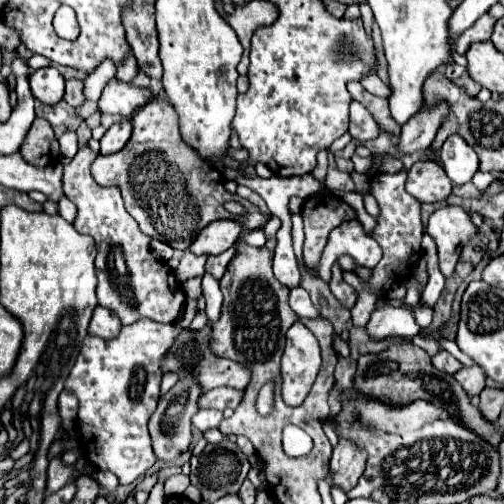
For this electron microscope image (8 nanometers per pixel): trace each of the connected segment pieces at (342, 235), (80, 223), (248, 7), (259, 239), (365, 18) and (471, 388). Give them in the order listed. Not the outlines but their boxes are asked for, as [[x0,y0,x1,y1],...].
[[316,219,382,275],[64,145,186,325],[226,1,278,75],[237,231,267,247],[360,3,374,35],[454,365,486,397]]

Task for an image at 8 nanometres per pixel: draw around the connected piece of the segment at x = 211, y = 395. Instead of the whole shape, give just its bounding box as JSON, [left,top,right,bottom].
[198,387,242,411]

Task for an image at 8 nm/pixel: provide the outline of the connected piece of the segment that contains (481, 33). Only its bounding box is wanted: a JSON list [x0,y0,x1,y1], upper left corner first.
[454,15,496,55]

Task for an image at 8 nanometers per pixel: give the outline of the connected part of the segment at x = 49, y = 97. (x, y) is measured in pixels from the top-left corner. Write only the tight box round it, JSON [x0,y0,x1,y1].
[30,67,64,105]

